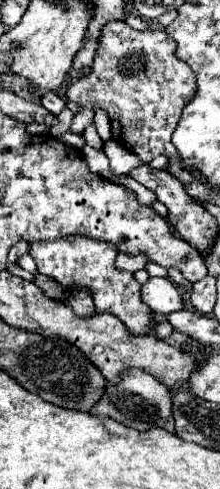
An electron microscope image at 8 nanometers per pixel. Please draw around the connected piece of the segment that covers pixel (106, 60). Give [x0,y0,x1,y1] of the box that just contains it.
[66,20,196,164]

